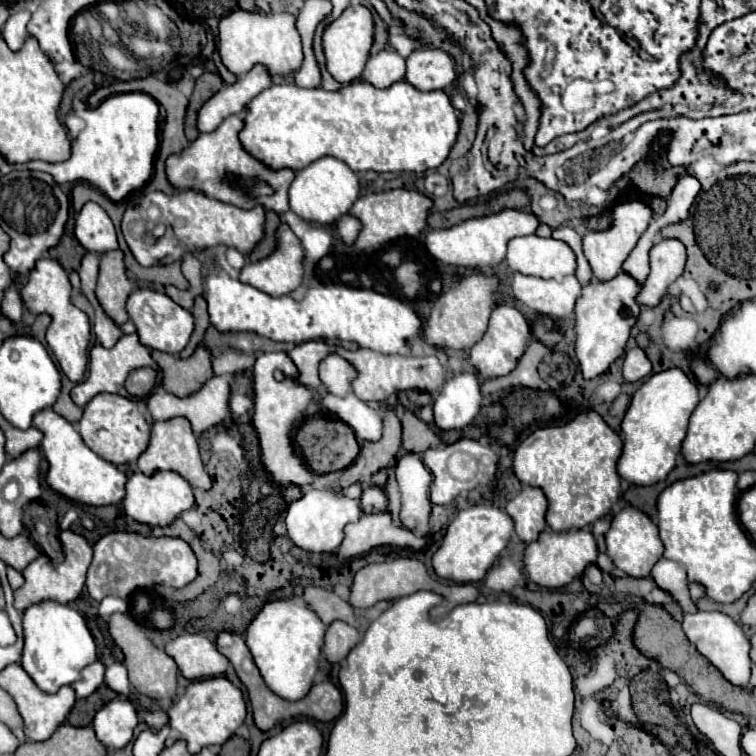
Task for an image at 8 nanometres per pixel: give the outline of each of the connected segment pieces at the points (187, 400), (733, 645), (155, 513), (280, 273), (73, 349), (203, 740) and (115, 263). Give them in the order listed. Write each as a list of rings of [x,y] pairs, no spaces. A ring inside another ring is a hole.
[[[211,377],[199,391],[195,391],[189,397],[175,397],[167,393],[165,389],[157,387],[149,397],[147,397],[147,409],[155,421],[167,421],[173,417],[187,417],[195,435],[201,435],[205,429],[221,423],[225,418],[230,416],[230,386],[229,377]]]
[[[697,611],[695,615],[685,615],[683,619],[683,631],[687,639],[697,647],[697,651],[707,657],[719,671],[721,675],[735,687],[749,687],[749,677],[751,677],[751,643],[749,637],[745,635],[743,627],[729,615],[721,611]]]
[[[159,471],[159,473],[153,473],[151,477],[147,477],[143,473],[133,473],[127,481],[127,495],[123,499],[123,513],[133,517],[139,523],[147,523],[151,527],[155,527],[155,525],[165,527],[175,517],[179,517],[181,511],[191,509],[193,505],[195,505],[193,487],[179,473]]]
[[[281,223],[281,227],[277,229],[277,245],[275,245],[273,253],[267,255],[265,259],[261,259],[261,261],[247,263],[241,269],[239,279],[247,285],[253,285],[253,287],[273,295],[273,297],[289,295],[291,291],[301,287],[301,283],[305,279],[305,251],[303,251],[301,239],[291,231],[291,227],[287,223]]]
[[[43,257],[35,263],[35,269],[29,273],[27,283],[21,289],[21,299],[29,307],[31,313],[51,315],[53,321],[47,327],[47,345],[53,351],[67,379],[73,383],[79,383],[87,369],[87,349],[89,349],[89,339],[91,339],[91,327],[89,327],[87,315],[71,303],[71,291],[73,287],[67,277],[67,271],[55,259]]]
[[[213,677],[195,681],[187,687],[187,693],[179,697],[179,701],[175,701],[173,707],[169,709],[171,737],[167,739],[167,745],[173,745],[177,739],[185,739],[191,755],[199,753],[201,747],[223,745],[235,733],[235,729],[245,721],[245,715],[247,715],[247,705],[243,693],[229,679]]]
[[[119,249],[103,253],[101,265],[99,265],[97,299],[103,307],[103,311],[119,325],[123,325],[127,321],[125,301],[131,291],[133,291],[133,285],[125,273],[123,253]]]

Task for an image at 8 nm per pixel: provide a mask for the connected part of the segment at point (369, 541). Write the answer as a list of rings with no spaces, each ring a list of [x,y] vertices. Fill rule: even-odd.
[[[365,513],[357,523],[345,527],[345,539],[337,553],[339,557],[349,559],[381,545],[411,547],[419,551],[427,545],[427,537],[417,537],[409,529],[395,527],[389,513]]]

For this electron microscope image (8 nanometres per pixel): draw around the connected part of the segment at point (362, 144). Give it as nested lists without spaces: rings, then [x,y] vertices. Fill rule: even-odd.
[[[353,81],[345,85],[339,93],[317,89],[303,89],[297,85],[277,83],[259,93],[249,105],[245,113],[245,127],[239,133],[243,147],[261,163],[271,169],[303,169],[321,157],[335,157],[347,163],[355,173],[363,171],[411,171],[411,173],[425,173],[427,169],[439,167],[451,147],[457,141],[459,133],[459,117],[451,103],[451,97],[437,89],[437,91],[419,91],[411,83],[397,81],[387,89],[377,89],[367,81]]]

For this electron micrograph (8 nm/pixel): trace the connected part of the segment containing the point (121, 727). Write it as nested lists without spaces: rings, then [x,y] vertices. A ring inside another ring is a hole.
[[[113,699],[97,711],[93,729],[107,749],[123,749],[133,741],[133,729],[137,727],[137,723],[139,717],[133,703]]]

